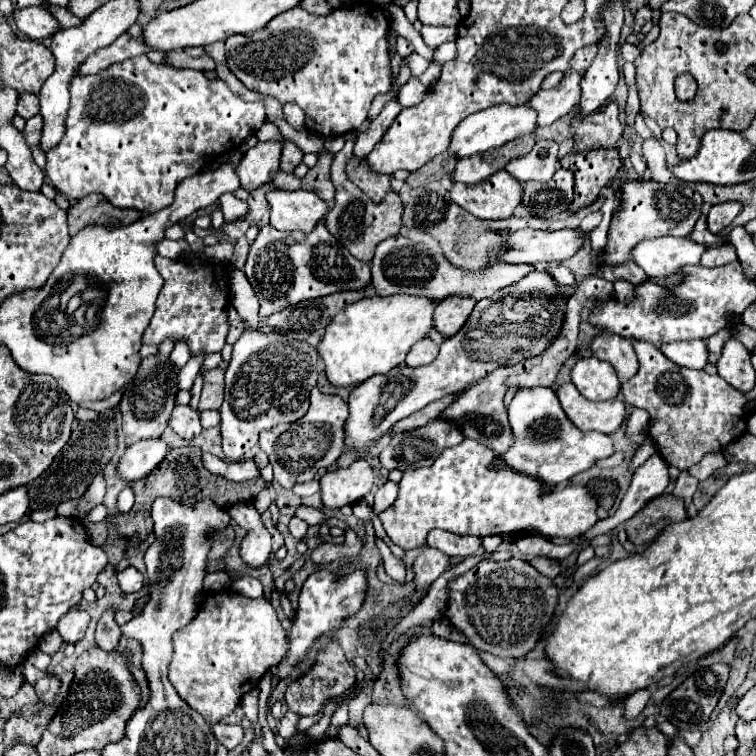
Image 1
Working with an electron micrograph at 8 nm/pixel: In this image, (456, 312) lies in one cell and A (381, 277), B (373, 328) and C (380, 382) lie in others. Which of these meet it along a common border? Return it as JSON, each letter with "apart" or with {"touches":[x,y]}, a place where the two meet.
{"A":{"touches":[452,294]},"B":{"touches":[432,313]},"C":{"touches":[463,325]}}

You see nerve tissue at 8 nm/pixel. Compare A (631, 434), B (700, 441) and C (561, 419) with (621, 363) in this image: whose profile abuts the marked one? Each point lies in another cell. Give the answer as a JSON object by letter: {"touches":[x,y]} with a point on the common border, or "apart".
{"A":"apart","B":{"touches":[637,361]},"C":"apart"}

